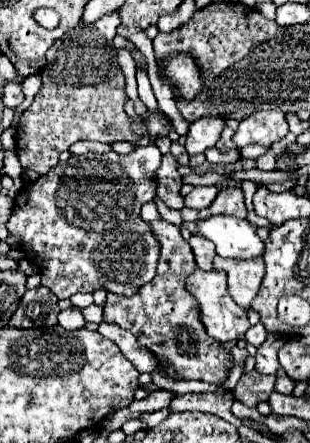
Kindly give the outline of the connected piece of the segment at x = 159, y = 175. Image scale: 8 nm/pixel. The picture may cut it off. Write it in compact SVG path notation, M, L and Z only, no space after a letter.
M172 153L164 155L160 169L156 171L156 193L160 195L160 199L172 207L172 209L182 209L184 207L184 199L180 195L180 187L182 187L182 177L176 171L178 161Z

